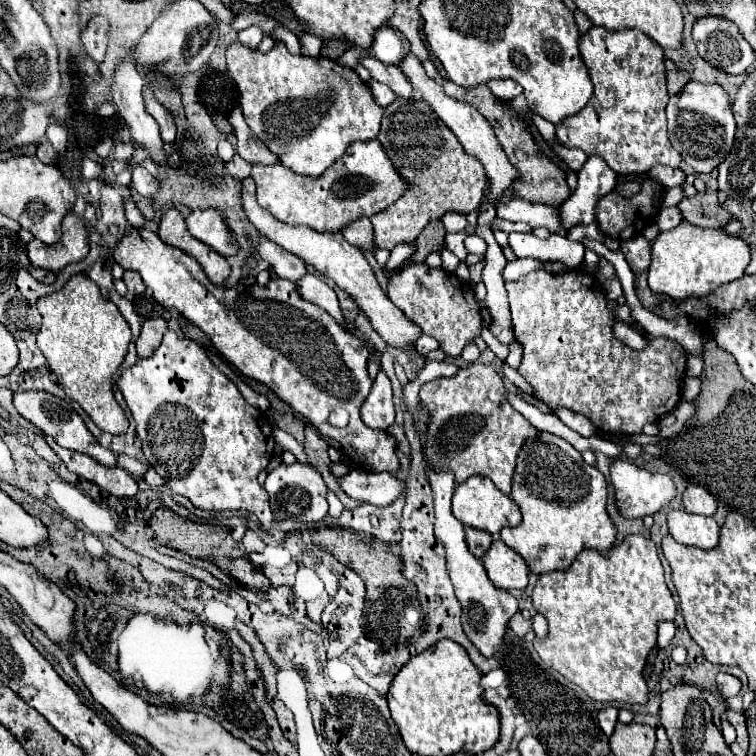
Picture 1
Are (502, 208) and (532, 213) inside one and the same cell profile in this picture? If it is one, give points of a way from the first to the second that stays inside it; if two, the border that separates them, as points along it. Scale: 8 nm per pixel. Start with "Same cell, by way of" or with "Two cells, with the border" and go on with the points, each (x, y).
Same cell, by way of (517, 214)

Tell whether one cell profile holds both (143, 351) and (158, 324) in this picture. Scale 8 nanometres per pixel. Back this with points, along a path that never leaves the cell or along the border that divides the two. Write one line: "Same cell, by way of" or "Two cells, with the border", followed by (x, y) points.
Same cell, by way of (146, 329)

